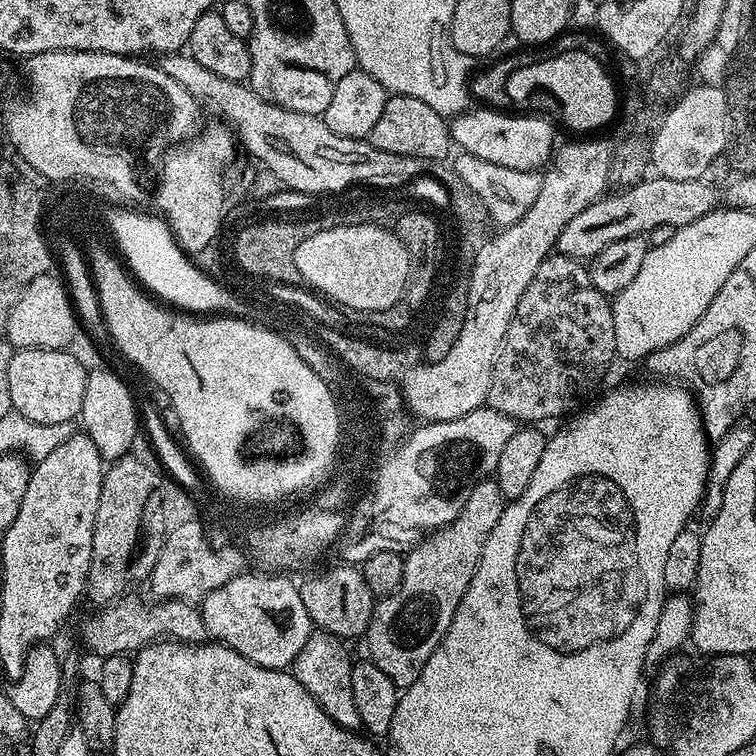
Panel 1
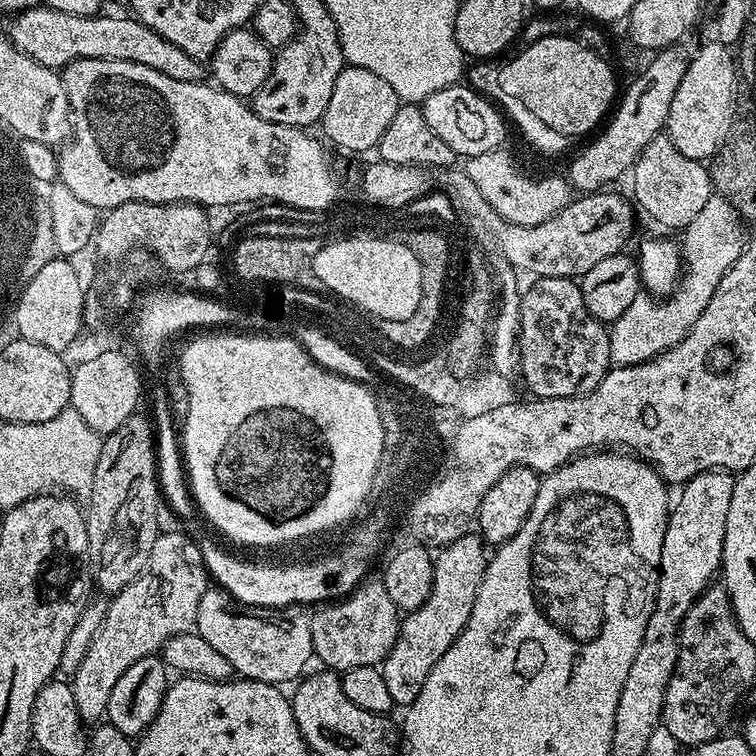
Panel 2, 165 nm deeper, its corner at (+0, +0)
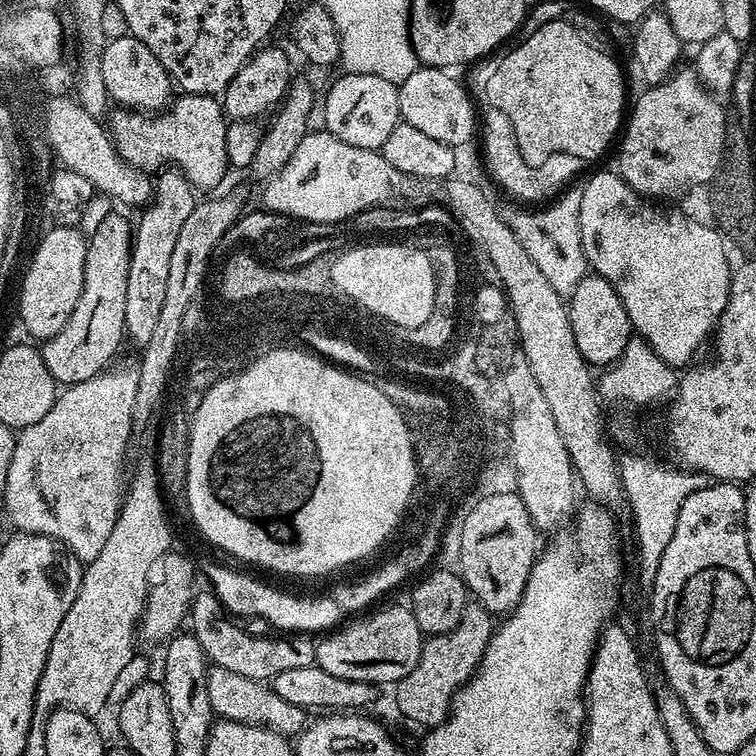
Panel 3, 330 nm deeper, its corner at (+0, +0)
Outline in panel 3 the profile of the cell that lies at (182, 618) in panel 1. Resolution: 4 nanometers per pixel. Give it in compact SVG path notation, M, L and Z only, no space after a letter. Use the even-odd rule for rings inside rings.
M212 664L206 674L206 691L210 693L210 706L219 719L233 720L243 724L259 724L262 728L273 728L275 732L299 734L306 727L305 709L290 706L290 702L278 698L274 694L271 683L254 678L242 678L242 674L234 674L234 670L226 670L226 666Z

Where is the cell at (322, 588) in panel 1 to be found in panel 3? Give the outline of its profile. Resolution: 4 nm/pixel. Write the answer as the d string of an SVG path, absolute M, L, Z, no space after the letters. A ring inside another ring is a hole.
M388 604L373 607L355 615L335 630L316 640L316 665L337 678L350 678L354 682L370 682L377 686L395 686L414 666L422 654L425 635L414 618L411 607Z

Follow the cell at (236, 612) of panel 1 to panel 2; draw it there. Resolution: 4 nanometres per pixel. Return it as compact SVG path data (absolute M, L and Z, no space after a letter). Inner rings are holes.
M209 586L206 594L202 594L195 631L206 638L206 642L226 658L226 662L230 662L233 673L245 680L291 685L305 675L308 659L311 661L314 656L307 611L296 606L263 608L246 605L219 586Z

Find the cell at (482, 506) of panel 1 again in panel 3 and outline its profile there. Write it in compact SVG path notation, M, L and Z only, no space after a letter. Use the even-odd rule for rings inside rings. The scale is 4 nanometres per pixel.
M469 602L462 610L460 621L449 632L425 639L418 666L414 666L414 670L410 670L410 674L406 674L406 678L394 686L397 710L406 719L416 724L425 724L428 730L442 723L452 708L456 691L475 674L493 631L493 613L487 612L478 603Z

